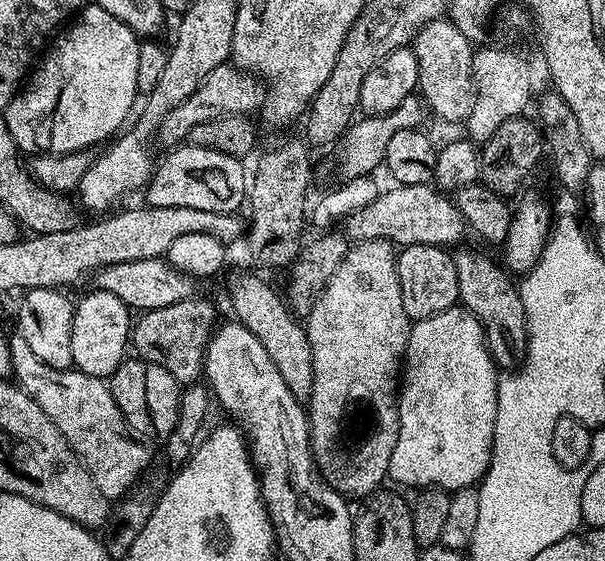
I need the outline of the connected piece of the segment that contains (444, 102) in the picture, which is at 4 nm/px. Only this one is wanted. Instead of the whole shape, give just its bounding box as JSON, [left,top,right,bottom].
[411,18,474,125]

